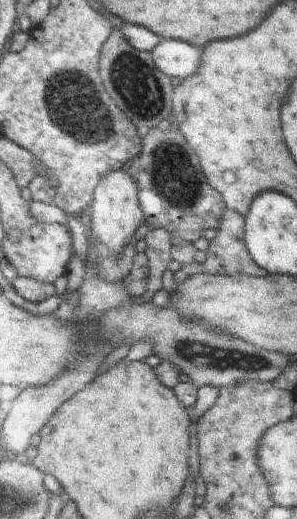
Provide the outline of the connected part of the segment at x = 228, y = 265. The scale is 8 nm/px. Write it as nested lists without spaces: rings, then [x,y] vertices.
[[[225,208],[224,214],[220,216],[219,226],[215,229],[217,234],[215,238],[209,241],[209,247],[205,251],[206,258],[202,263],[193,262],[183,265],[179,271],[174,274],[175,288],[180,282],[183,282],[186,278],[197,273],[209,273],[209,274],[246,274],[255,275],[258,277],[264,277],[269,274],[264,268],[261,268],[249,254],[246,244],[244,243],[244,216],[233,209]]]

